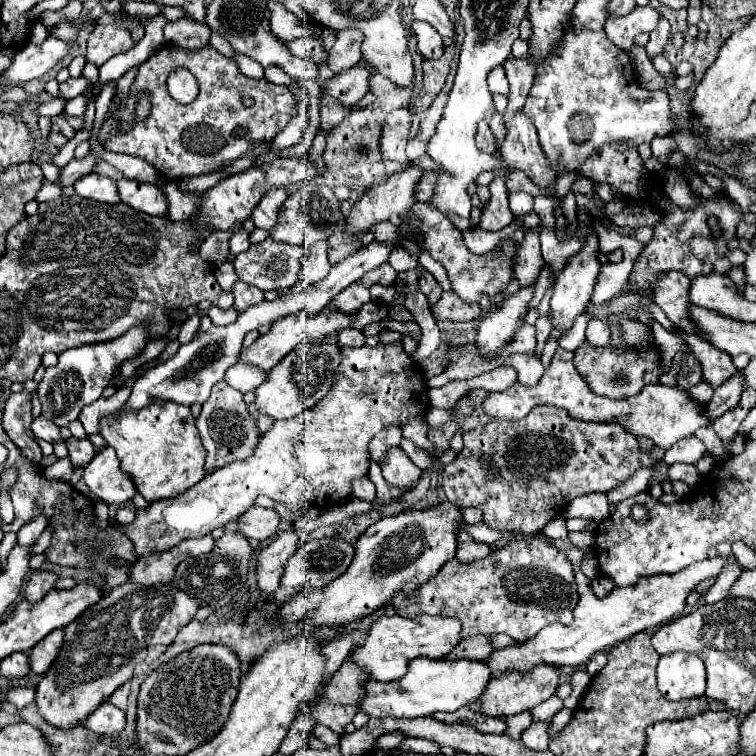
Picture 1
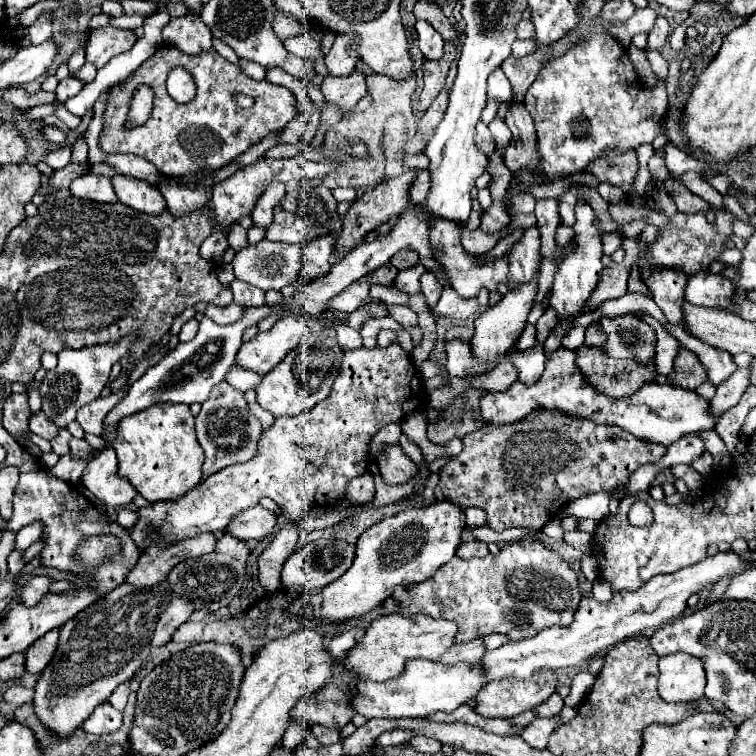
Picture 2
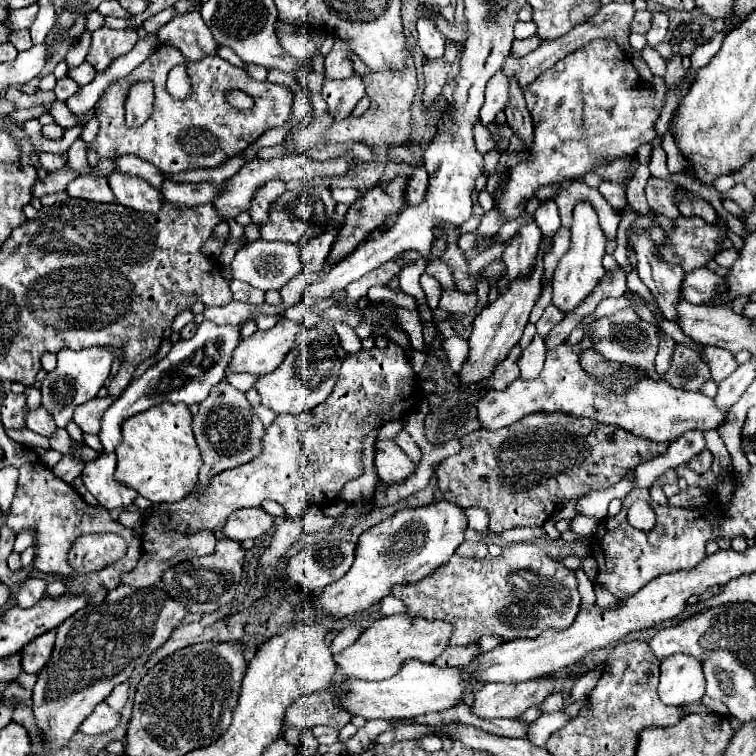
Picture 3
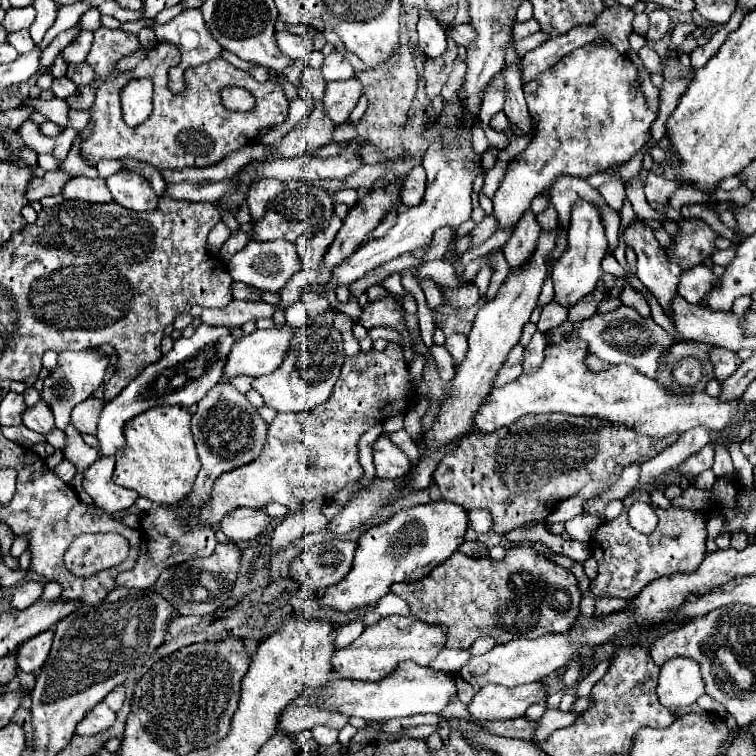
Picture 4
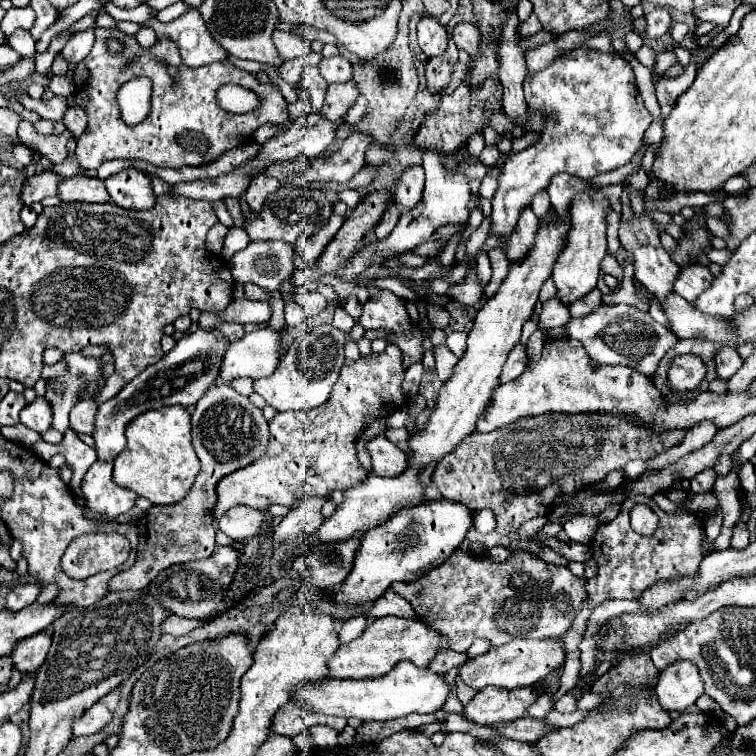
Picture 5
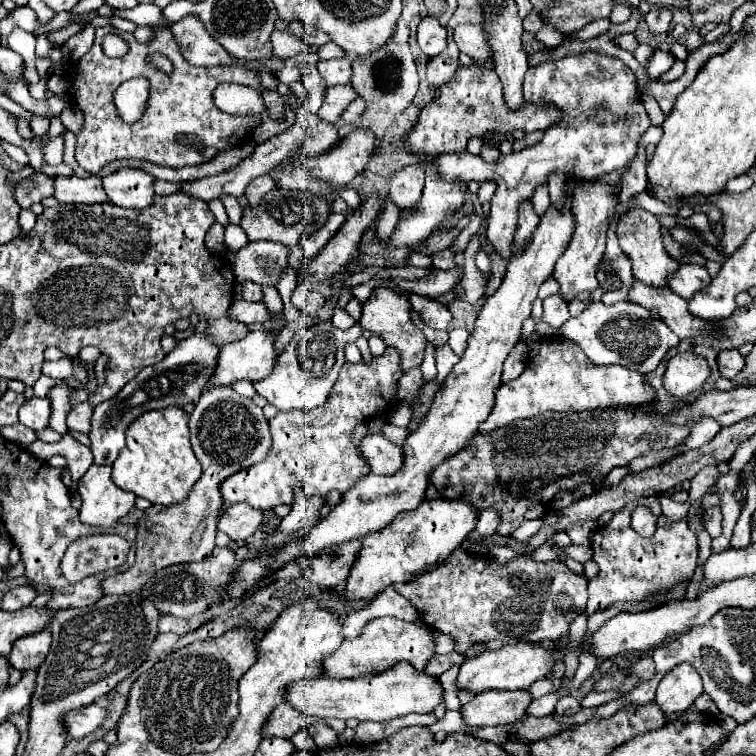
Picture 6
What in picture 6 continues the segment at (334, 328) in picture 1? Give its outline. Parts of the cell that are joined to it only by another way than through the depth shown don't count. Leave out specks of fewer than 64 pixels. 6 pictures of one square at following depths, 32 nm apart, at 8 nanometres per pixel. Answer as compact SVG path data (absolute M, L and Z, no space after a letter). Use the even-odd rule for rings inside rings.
M250 332L246 338L220 348L218 364L208 386L232 386L236 380L262 380L276 362L274 336L270 332Z

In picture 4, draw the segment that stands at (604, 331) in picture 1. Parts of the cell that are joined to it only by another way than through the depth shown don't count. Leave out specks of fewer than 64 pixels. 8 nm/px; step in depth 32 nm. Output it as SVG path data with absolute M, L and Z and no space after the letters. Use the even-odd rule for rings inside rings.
M578 338L546 346L544 362L534 374L522 374L506 386L490 392L476 416L478 430L493 432L514 424L526 414L564 412L574 416L600 416L612 422L628 424L652 438L664 438L674 432L686 432L694 426L706 426L720 432L740 412L738 400L724 404L718 396L708 396L706 392L674 394L658 380L652 380L628 366L612 366L604 372L592 372L586 366L584 348L586 344Z

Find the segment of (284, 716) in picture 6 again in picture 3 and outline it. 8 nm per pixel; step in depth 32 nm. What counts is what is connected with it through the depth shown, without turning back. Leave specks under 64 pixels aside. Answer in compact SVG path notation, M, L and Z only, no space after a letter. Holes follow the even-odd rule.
M330 690L326 692L316 692L316 694L308 694L298 698L286 712L284 718L284 728L298 728L298 730L306 730L306 728L314 728L318 724L330 726L334 730L344 728L350 722L350 714L340 710L334 702L332 702L334 694Z

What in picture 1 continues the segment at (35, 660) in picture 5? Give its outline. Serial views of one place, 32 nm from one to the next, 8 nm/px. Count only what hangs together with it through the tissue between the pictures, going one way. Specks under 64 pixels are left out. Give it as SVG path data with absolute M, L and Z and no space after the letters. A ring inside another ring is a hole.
M54 630L50 632L44 640L40 640L40 644L36 644L32 650L28 650L28 658L30 658L30 672L34 674L44 674L50 664L54 662L60 646L62 646L62 630Z

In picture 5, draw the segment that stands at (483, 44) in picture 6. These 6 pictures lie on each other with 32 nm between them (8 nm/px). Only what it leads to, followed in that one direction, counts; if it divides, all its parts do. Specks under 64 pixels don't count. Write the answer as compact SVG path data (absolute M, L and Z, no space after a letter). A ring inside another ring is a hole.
M456 24L452 30L452 40L460 50L472 56L472 52L476 52L476 44L480 44L480 34L476 32L476 24Z

